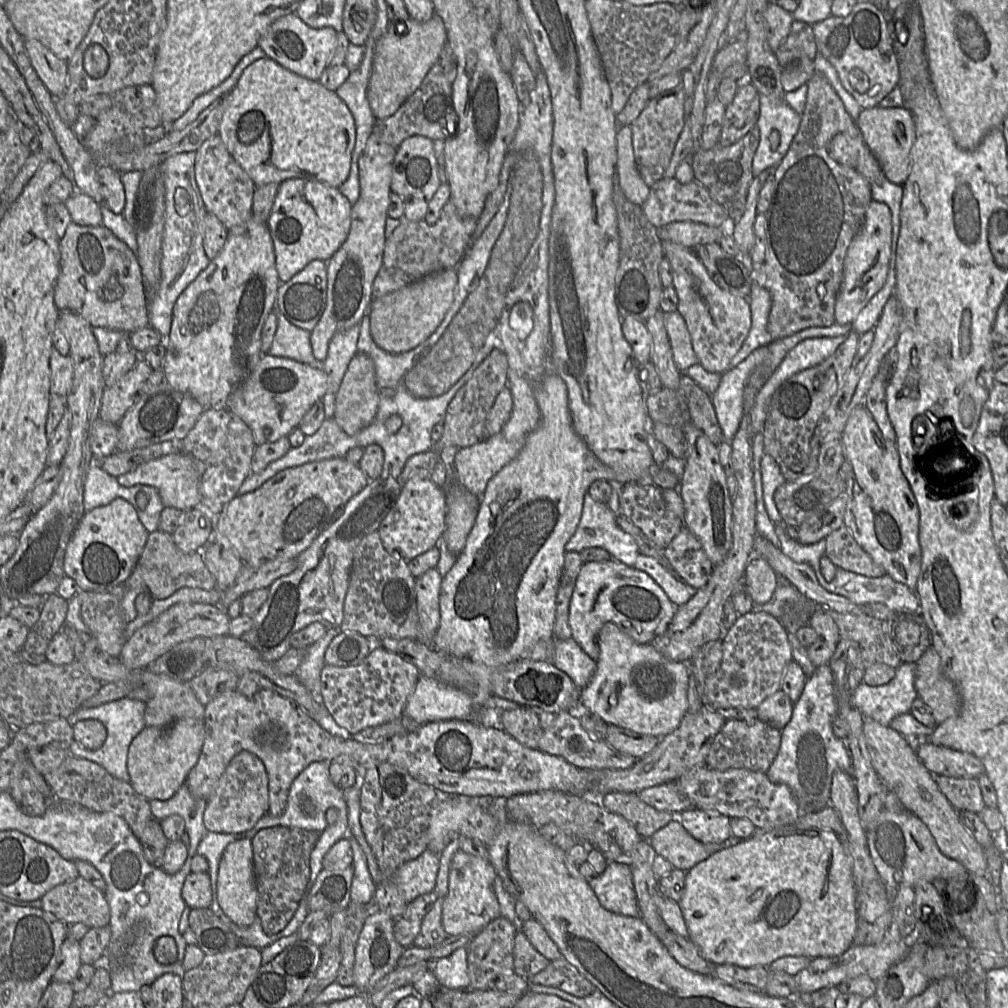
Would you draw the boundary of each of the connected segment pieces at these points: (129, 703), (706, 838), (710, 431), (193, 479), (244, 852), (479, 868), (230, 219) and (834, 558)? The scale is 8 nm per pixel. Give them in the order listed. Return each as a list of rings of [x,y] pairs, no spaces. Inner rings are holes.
[[[124,697],[95,707],[79,707],[67,718],[70,724],[72,725],[84,719],[97,719],[106,729],[106,739],[102,747],[94,751],[87,750],[73,741],[68,749],[68,753],[72,756],[97,763],[114,777],[124,782],[129,782],[130,778],[127,769],[128,750],[132,740],[146,726],[144,720],[145,705],[140,700]]]
[[[691,807],[677,818],[683,828],[702,843],[722,843],[731,837],[730,818],[718,811],[705,811]]]
[[[681,374],[680,378],[680,392],[686,400],[690,421],[717,445],[723,439],[723,435],[711,402],[711,395],[684,374]]]
[[[181,451],[144,462],[130,472],[117,476],[116,479],[123,487],[132,487],[135,485],[154,487],[158,491],[164,507],[173,507],[182,512],[195,507],[201,507],[198,471],[192,459]]]
[[[240,838],[230,843],[224,850],[219,863],[217,899],[223,912],[239,927],[248,927],[255,921],[258,891],[256,888],[251,839]]]
[[[458,850],[449,869],[448,892],[442,908],[442,926],[448,936],[478,933],[500,916],[500,906],[493,889],[496,872],[490,861]]]
[[[218,134],[205,140],[196,151],[194,172],[206,211],[214,214],[227,230],[252,217],[252,199],[256,185],[229,153]]]
[[[842,525],[837,530],[831,532],[825,537],[825,540],[825,555],[836,567],[872,578],[878,578],[886,574],[884,568],[875,563],[870,555],[857,543],[845,525]]]

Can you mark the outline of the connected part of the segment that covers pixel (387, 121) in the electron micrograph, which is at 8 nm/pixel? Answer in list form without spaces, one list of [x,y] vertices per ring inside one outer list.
[[[446,42],[440,56],[431,67],[418,89],[390,117],[377,120],[372,133],[381,141],[397,148],[406,138],[420,135],[434,140],[443,140],[455,133],[456,114],[453,109],[452,84],[457,75],[455,54]]]

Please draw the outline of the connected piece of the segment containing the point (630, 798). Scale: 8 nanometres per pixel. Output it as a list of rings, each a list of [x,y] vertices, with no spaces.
[[[607,792],[598,798],[598,802],[606,810],[623,816],[646,840],[675,818],[670,812],[646,804],[636,793]]]

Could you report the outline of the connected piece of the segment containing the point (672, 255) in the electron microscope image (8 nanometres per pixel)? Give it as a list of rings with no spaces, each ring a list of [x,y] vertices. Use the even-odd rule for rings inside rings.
[[[661,240],[661,243],[672,269],[672,285],[678,296],[677,311],[685,320],[698,362],[709,372],[723,374],[749,333],[749,300],[720,288],[693,250],[670,240]]]

